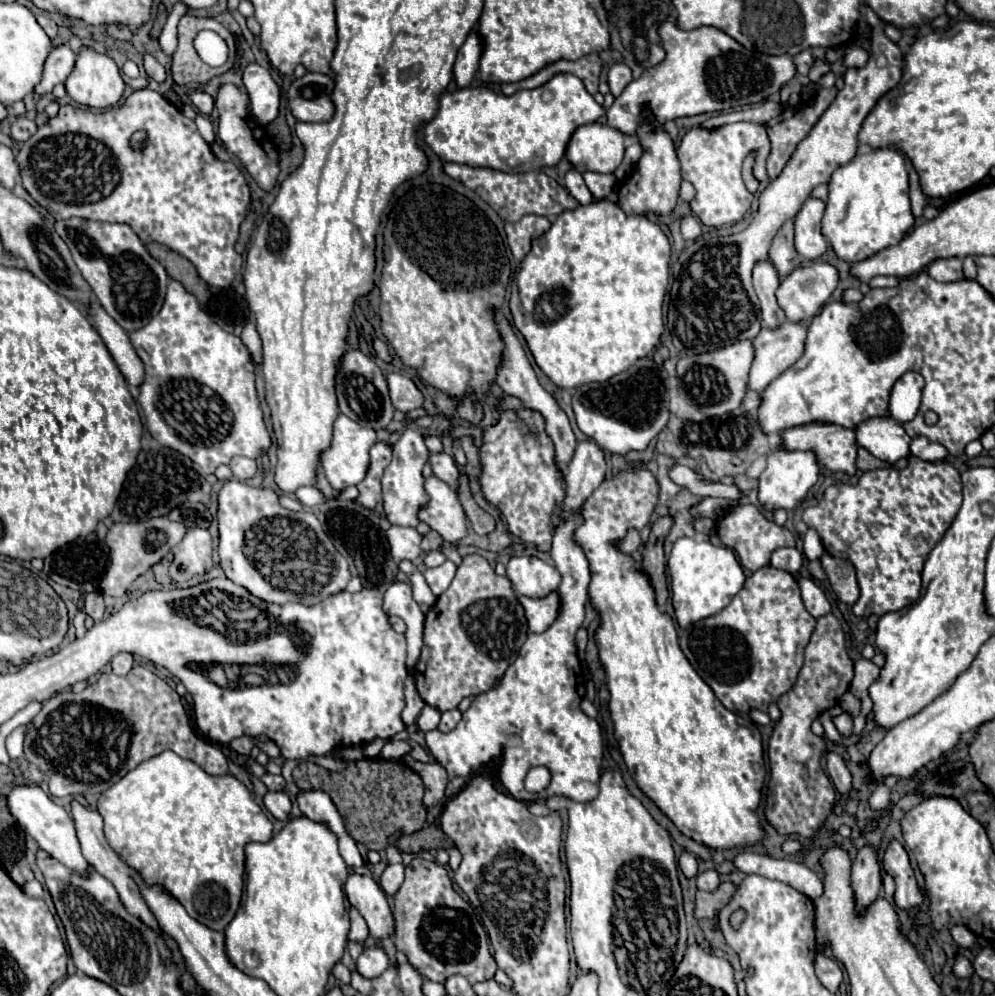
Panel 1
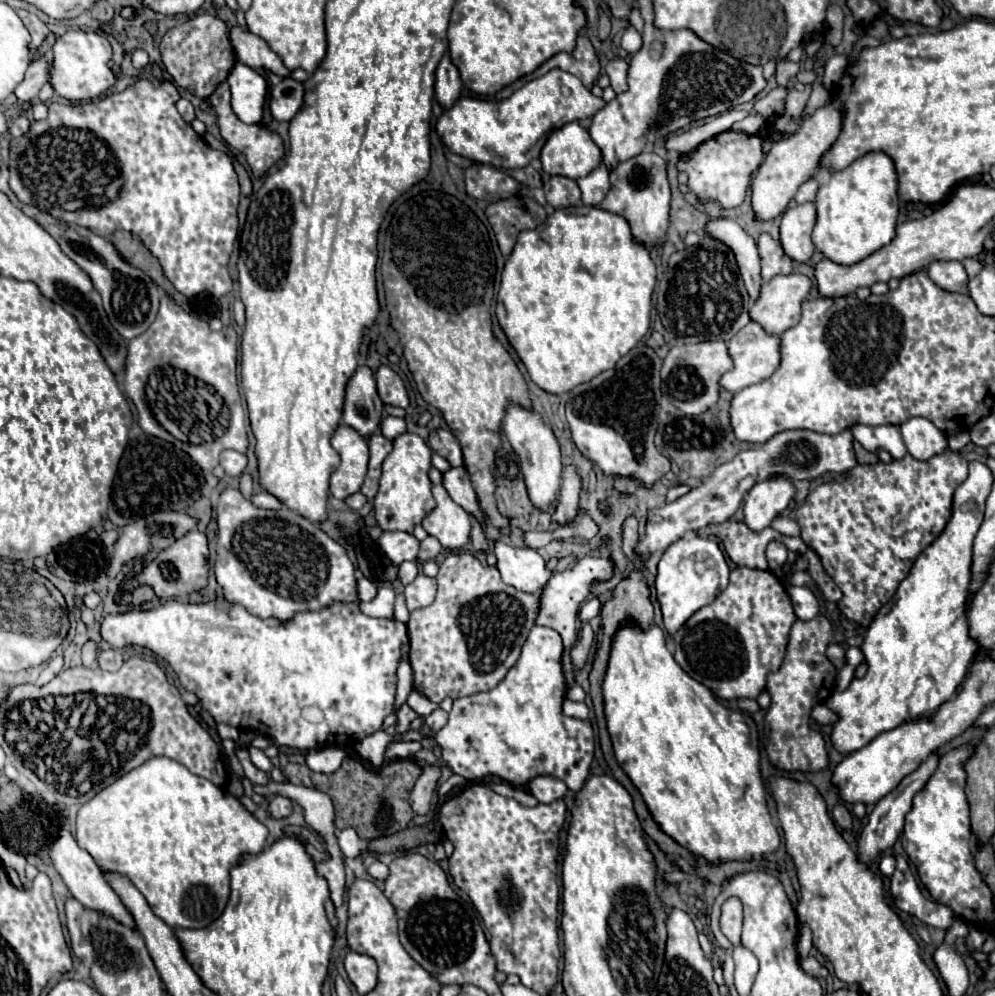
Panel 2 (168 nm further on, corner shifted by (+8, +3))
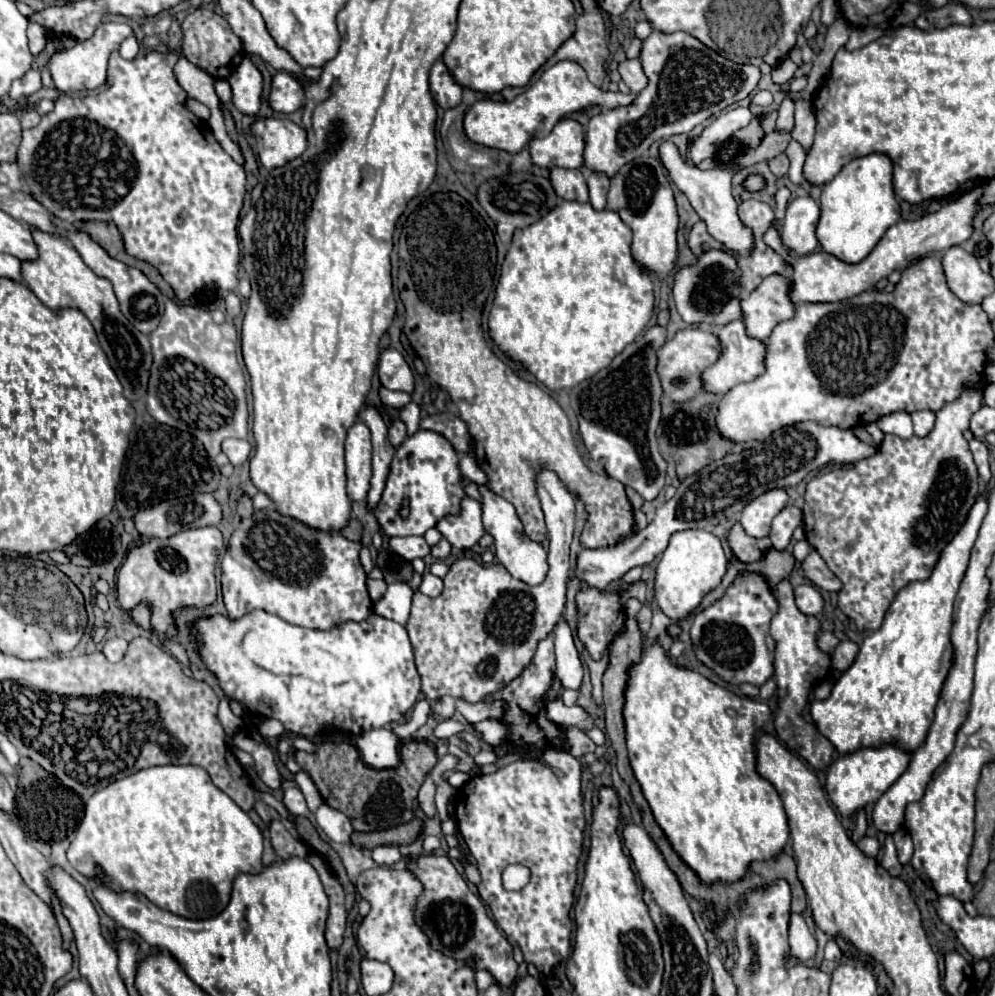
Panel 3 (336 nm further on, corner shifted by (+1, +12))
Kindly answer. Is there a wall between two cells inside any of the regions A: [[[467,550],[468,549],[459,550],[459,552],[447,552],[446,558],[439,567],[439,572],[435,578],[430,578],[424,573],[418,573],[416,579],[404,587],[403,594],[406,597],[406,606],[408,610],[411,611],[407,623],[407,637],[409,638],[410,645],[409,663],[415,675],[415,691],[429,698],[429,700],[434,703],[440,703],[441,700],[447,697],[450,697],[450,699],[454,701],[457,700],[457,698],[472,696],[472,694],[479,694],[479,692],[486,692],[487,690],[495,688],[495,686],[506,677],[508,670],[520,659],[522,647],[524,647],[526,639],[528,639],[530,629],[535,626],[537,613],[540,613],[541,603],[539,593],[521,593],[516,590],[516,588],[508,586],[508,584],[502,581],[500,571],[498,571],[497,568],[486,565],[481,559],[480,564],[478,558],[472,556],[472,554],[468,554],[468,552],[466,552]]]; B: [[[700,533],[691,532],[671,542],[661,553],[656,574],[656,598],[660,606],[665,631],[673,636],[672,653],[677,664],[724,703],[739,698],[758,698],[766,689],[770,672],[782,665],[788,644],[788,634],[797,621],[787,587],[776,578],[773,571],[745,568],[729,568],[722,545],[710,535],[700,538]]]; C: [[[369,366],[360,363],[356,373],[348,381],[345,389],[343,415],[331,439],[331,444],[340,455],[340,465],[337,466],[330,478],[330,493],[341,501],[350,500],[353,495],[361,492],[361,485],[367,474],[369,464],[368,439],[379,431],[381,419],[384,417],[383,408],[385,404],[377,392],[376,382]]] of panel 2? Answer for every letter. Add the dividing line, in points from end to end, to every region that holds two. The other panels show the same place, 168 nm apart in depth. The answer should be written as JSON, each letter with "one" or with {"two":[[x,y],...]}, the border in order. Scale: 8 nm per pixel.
{"A":{"two":[[435,578],[436,593],[433,600],[428,605],[410,610]]},"B":{"two":[[731,569],[728,575],[727,586],[709,603],[700,607],[675,632],[673,637]]},"C":{"two":[[342,422],[355,430],[367,439]]}}

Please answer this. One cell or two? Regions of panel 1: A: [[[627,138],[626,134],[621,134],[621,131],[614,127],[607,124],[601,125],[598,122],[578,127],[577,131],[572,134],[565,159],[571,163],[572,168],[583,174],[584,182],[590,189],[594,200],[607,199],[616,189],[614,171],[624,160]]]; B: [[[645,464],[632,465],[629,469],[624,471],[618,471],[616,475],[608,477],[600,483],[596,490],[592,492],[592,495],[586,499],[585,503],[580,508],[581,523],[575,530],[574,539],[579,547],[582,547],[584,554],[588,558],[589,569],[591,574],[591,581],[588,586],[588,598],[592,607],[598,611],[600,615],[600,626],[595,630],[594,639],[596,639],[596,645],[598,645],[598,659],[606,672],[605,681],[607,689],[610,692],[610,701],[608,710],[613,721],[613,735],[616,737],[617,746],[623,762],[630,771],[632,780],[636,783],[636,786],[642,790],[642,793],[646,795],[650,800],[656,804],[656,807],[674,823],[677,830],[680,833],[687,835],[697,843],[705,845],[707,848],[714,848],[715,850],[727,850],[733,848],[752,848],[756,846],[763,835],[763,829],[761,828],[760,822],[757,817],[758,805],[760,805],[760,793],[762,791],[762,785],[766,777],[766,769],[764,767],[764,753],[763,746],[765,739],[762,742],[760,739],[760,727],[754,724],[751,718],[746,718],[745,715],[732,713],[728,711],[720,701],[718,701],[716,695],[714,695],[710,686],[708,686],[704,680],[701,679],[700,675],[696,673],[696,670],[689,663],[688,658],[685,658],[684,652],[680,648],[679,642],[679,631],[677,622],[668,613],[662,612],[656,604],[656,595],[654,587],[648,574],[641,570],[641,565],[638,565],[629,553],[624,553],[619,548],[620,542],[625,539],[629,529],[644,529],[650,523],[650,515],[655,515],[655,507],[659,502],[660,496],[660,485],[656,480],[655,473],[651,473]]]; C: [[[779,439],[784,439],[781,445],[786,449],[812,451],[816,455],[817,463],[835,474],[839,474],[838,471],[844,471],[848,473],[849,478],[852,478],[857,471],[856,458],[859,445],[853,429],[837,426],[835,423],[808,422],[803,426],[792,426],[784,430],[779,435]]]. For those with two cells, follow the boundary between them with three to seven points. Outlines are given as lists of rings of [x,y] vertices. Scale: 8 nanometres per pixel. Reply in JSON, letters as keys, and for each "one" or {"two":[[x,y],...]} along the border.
{"A":{"two":[[583,174],[587,170],[613,174]]},"B":"one","C":"one"}

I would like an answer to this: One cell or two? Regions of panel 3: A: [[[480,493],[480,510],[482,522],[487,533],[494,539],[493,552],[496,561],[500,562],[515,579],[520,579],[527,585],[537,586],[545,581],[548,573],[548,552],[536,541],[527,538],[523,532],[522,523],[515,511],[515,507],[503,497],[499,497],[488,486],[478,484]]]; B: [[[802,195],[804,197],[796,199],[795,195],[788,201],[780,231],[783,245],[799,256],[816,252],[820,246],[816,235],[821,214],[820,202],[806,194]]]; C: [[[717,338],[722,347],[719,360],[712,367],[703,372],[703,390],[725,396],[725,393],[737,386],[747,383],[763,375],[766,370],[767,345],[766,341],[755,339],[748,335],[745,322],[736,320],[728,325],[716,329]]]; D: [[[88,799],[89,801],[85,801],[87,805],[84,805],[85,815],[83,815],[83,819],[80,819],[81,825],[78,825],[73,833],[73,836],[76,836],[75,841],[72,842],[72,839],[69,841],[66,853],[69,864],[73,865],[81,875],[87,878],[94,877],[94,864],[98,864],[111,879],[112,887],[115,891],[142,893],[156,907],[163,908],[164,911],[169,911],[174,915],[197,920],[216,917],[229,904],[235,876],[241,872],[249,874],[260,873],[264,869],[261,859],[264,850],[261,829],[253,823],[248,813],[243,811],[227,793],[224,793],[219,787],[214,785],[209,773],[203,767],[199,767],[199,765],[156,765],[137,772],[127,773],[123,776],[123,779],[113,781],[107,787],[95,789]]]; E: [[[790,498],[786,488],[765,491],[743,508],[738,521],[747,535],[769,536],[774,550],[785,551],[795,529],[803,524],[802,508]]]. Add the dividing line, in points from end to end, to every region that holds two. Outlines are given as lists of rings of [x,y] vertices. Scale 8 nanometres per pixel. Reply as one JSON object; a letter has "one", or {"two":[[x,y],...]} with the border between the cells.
{"A":"one","B":"one","C":"one","D":"one","E":{"two":[[791,502],[772,519],[768,532],[769,535]]}}

